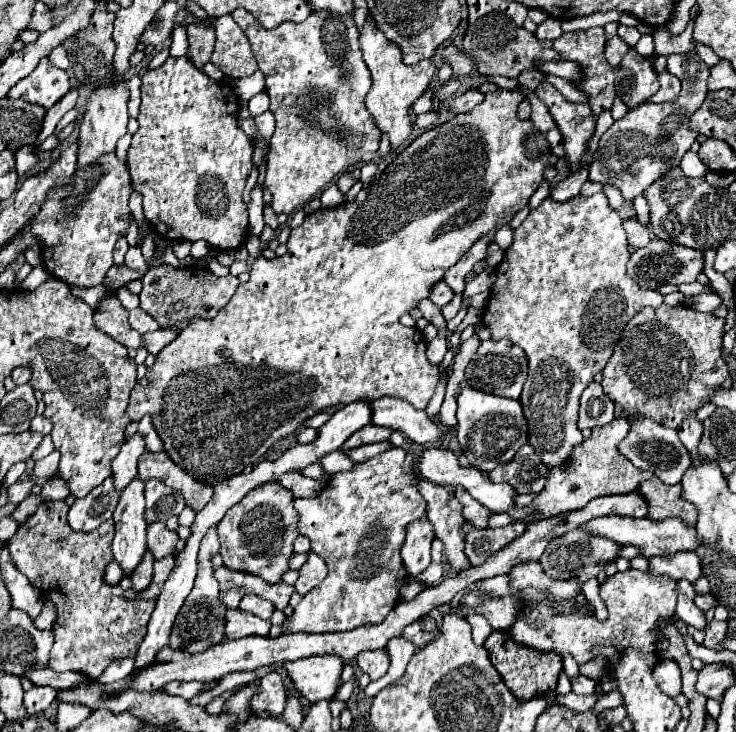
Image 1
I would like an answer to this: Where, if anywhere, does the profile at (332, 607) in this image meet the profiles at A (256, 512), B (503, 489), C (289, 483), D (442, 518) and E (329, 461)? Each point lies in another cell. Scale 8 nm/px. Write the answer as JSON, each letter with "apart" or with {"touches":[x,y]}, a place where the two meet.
{"A":{"touches":[296,515]},"B":{"touches":[418,472]},"C":{"touches":[313,497]},"D":{"touches":[423,498]},"E":{"touches":[342,470]}}

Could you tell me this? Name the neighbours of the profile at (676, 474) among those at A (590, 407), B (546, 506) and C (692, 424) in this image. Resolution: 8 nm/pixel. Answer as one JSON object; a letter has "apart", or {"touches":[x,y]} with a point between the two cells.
{"A":"apart","B":{"touches":[628,458]},"C":{"touches":[682,443]}}

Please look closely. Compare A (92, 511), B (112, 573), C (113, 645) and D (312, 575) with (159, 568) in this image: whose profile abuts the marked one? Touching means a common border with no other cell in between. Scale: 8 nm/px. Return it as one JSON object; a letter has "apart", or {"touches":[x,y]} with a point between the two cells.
{"A":"apart","B":"apart","C":{"touches":[146,599]},"D":"apart"}

